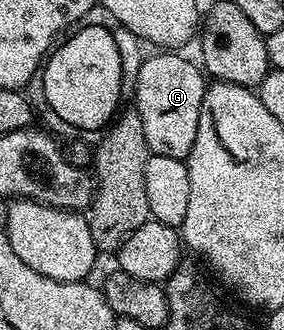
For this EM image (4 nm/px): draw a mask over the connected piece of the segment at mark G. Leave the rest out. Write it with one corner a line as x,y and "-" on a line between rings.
182,53
154,54
158,55
139,65
138,80
134,83
134,99
138,102
135,104
140,121
144,121
144,137
148,137
153,154
185,160
196,141
208,79
203,68
185,59

